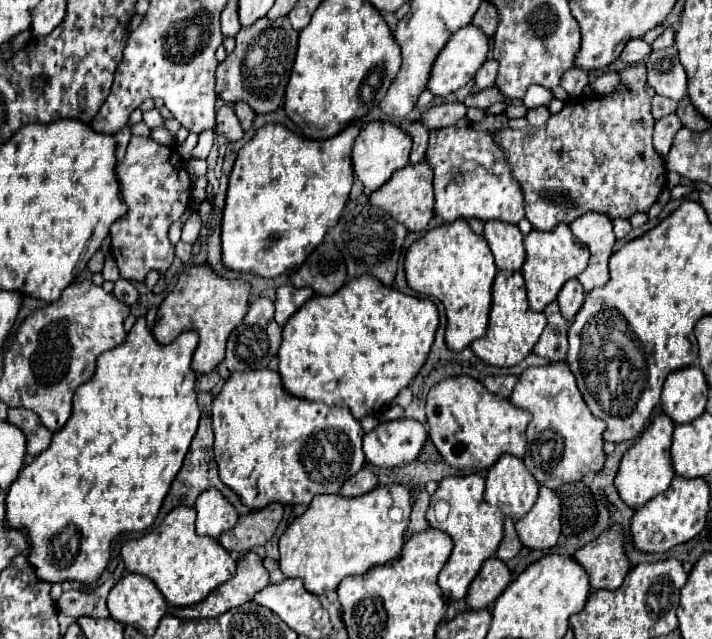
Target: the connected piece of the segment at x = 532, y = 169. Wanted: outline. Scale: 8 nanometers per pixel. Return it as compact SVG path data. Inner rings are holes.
M634 64L634 66L628 66L628 68L620 70L618 74L620 74L620 84L618 84L618 88L616 88L612 94L608 94L608 96L582 96L582 102L580 102L578 98L566 100L562 112L552 114L544 126L528 126L528 128L522 128L522 130L504 128L504 130L498 130L498 132L492 132L494 142L502 148L504 158L506 158L508 164L510 164L510 170L512 170L514 180L520 184L522 192L524 192L524 210L526 210L526 218L530 220L530 224L532 224L536 230L548 232L548 230L552 230L552 228L558 226L558 224L572 224L576 218L580 218L580 216L586 214L586 212L600 212L600 214L606 214L606 216L612 218L612 220L614 220L614 218L630 218L630 216L636 214L636 212L648 212L650 206L658 200L662 188L666 186L666 166L664 166L664 160L660 158L660 154L658 154L658 152L654 150L654 146L652 146L654 118L652 118L652 114L650 114L650 100L652 100L652 96L654 96L654 88L646 82L646 66L644 66L644 64Z

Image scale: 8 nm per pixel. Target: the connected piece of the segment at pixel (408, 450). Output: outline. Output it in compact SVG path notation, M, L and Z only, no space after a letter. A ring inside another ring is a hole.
M398 418L378 424L364 436L366 460L380 468L408 466L420 454L428 438L428 428L412 418Z

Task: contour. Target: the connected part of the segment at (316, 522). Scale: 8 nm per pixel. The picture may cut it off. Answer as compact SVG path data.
M400 484L376 486L370 494L358 498L344 496L316 496L306 512L298 516L280 536L280 570L290 578L302 578L306 590L320 596L336 590L340 580L346 576L366 574L370 568L392 562L400 556L404 546L404 532L410 518L410 490Z

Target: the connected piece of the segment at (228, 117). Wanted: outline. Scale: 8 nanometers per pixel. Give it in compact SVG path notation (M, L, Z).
M224 104L216 114L216 138L220 144L236 142L244 136L244 130L240 126L240 120L234 112L234 106Z

